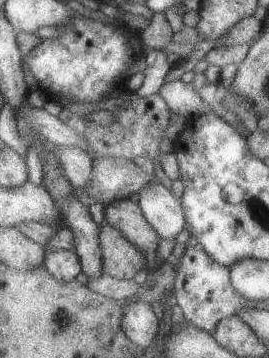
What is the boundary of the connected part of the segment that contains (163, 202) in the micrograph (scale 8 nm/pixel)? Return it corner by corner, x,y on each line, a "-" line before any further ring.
148,183
138,194
137,204
153,233
159,239
174,240
186,226
179,200
160,183

